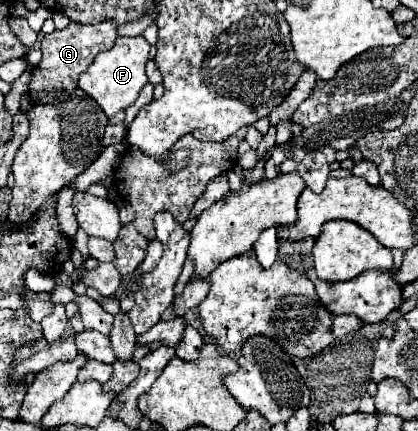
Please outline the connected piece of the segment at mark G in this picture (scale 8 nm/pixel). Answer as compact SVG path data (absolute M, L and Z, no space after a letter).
M106 20L96 26L84 26L80 22L70 22L64 30L54 30L52 34L42 38L40 50L42 60L32 70L32 80L28 84L28 94L32 98L32 104L50 104L56 100L56 96L62 90L74 90L78 88L78 76L92 64L98 52L110 50L116 42L116 24Z

